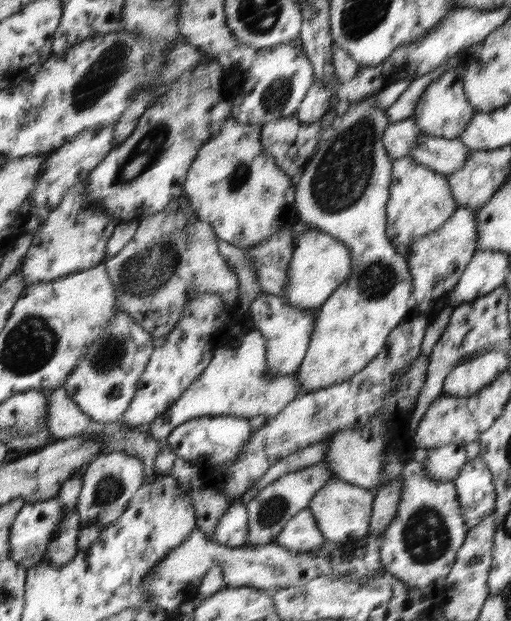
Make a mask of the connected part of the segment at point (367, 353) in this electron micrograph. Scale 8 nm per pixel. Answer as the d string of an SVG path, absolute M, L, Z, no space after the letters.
M365 98L363 101L357 101L357 103L350 103L347 104L346 106L343 106L343 108L346 108L346 112L342 115L342 118L340 121L335 125L335 127L332 129L332 131L326 135L321 141L320 145L317 149L317 151L313 154L313 157L311 157L311 160L307 163L306 169L302 173L300 177L296 179L297 184L296 186L293 186L293 192L295 194L295 212L298 213L299 218L301 218L306 224L309 224L313 226L314 228L318 228L319 230L324 231L325 233L328 233L329 235L334 236L336 240L339 240L340 242L343 242L351 251L351 257L353 257L353 270L352 273L350 274L350 277L347 279L347 281L343 282L343 287L339 287L339 291L335 291L335 295L331 295L331 299L327 299L327 307L321 307L318 309L316 315L315 315L315 328L313 328L313 334L311 334L311 339L309 342L309 347L307 347L307 354L305 354L305 358L303 359L303 362L301 363L301 366L299 367L297 373L298 373L298 380L300 381L300 393L299 395L303 395L305 393L311 393L314 391L317 391L318 389L321 388L326 388L329 386L333 386L335 384L345 382L346 379L353 378L355 374L359 374L359 371L364 370L384 349L386 342L389 341L389 335L399 327L399 321L405 317L405 313L407 313L407 305L397 305L401 299L403 299L403 295L401 293L405 293L405 295L409 295L409 283L411 283L411 275L409 275L409 268L407 267L407 261L405 261L405 256L401 257L401 254L397 255L395 253L396 246L391 241L389 236L386 234L386 226L387 226L387 207L388 207L388 199L390 199L390 194L391 194L391 187L393 186L393 159L391 159L389 152L386 150L385 143L383 143L383 137L384 133L386 133L387 126L391 124L391 119L388 118L388 114L386 114L386 110L383 108L380 108L371 98Z

